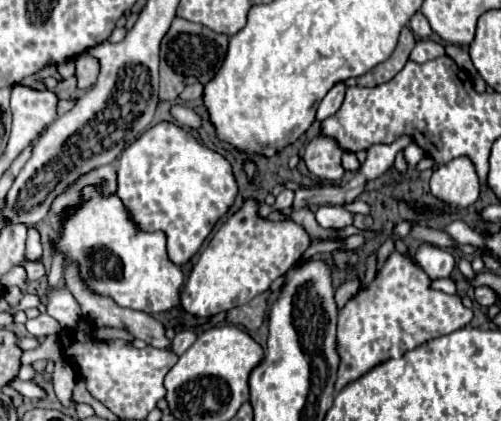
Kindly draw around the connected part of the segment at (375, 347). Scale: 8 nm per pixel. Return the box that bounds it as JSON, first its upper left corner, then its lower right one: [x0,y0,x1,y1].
[335,251,473,393]

